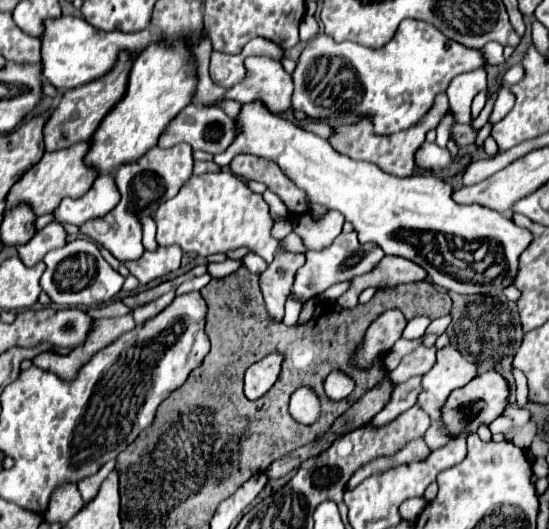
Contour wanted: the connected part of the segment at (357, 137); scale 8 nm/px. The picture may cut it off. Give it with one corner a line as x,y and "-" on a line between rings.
438,94
430,112
414,126
410,126
408,130
402,130
400,134
392,134
392,136
378,136
374,134
372,128
372,120
370,118
360,118
356,124
342,124
342,126
334,126
334,134
328,138
328,142
332,144
332,148
348,158
354,160
380,160
380,168
394,174
394,176
410,176
414,172
414,152
424,144
426,132
428,130
436,130
438,122
442,120
442,116
448,112
448,98
446,94

